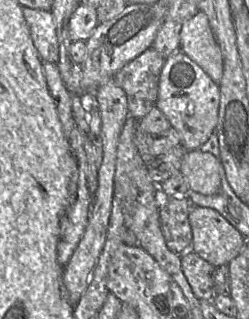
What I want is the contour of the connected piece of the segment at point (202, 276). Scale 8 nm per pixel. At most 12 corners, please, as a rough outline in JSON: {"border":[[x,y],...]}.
{"border":[[187,251],[182,269],[200,300],[213,300],[216,267]]}

